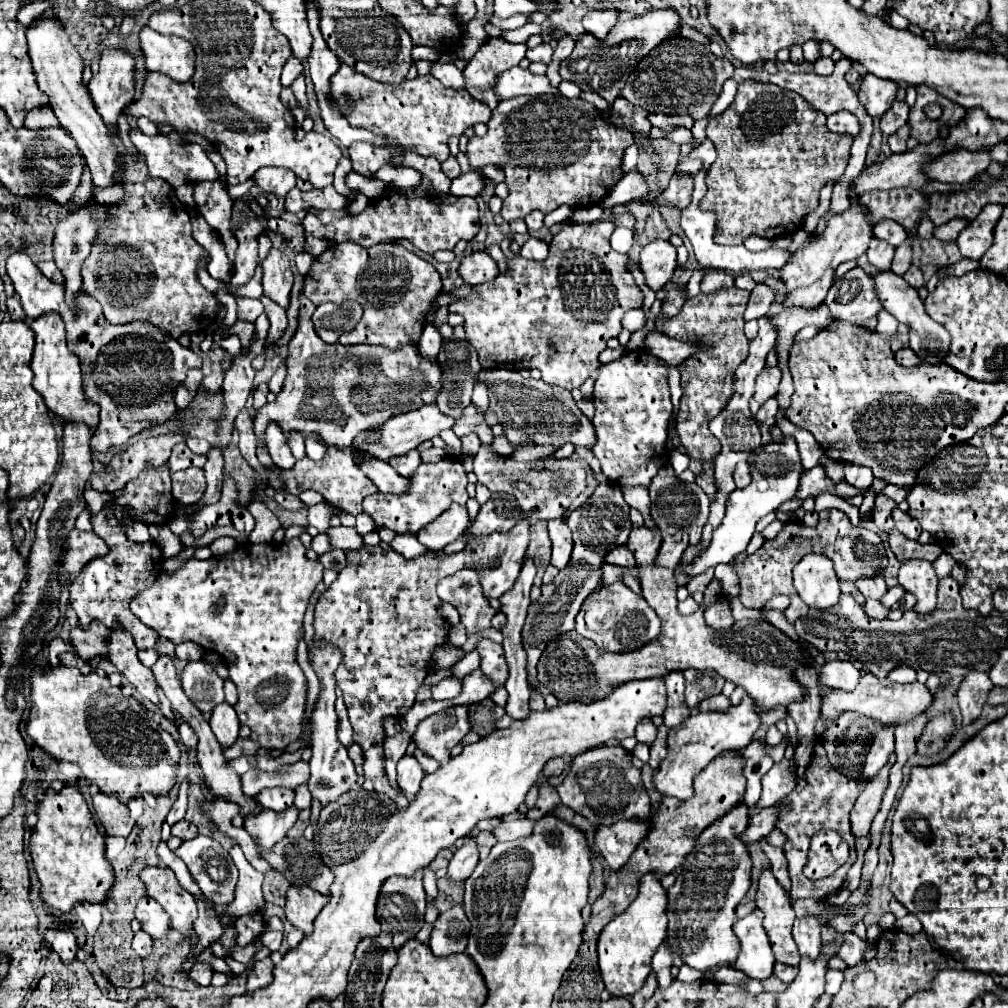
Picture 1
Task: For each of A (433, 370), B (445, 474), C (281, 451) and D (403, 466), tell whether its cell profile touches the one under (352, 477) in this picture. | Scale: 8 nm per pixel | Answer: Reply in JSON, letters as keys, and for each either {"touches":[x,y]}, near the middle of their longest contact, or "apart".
{"A":{"touches":[339,449]},"B":{"touches":[365,498]},"C":{"touches":[289,469]},"D":"apart"}

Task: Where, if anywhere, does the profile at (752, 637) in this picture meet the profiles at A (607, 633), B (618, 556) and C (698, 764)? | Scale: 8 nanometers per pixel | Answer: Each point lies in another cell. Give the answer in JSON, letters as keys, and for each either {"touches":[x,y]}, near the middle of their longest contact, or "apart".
{"A":{"touches":[634,649]},"B":{"touches":[632,553]},"C":{"touches":[754,700]}}

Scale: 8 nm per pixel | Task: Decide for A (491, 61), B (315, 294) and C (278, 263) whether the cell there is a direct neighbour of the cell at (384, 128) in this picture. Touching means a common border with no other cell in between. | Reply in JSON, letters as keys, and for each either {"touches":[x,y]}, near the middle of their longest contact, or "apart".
{"A":{"touches":[477,98]},"B":"apart","C":"apart"}

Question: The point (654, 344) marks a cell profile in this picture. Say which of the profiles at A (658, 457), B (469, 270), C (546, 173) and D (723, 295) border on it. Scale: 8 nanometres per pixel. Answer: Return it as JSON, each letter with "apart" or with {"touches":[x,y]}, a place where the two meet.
{"A":{"touches":[656,356]},"B":"apart","C":"apart","D":{"touches":[673,337]}}

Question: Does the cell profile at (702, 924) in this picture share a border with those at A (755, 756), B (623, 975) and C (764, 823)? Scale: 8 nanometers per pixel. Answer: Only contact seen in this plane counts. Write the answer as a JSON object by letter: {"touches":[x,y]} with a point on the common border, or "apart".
{"A":{"touches":[747,805]},"B":{"touches":[666,915]},"C":{"touches":[744,830]}}

